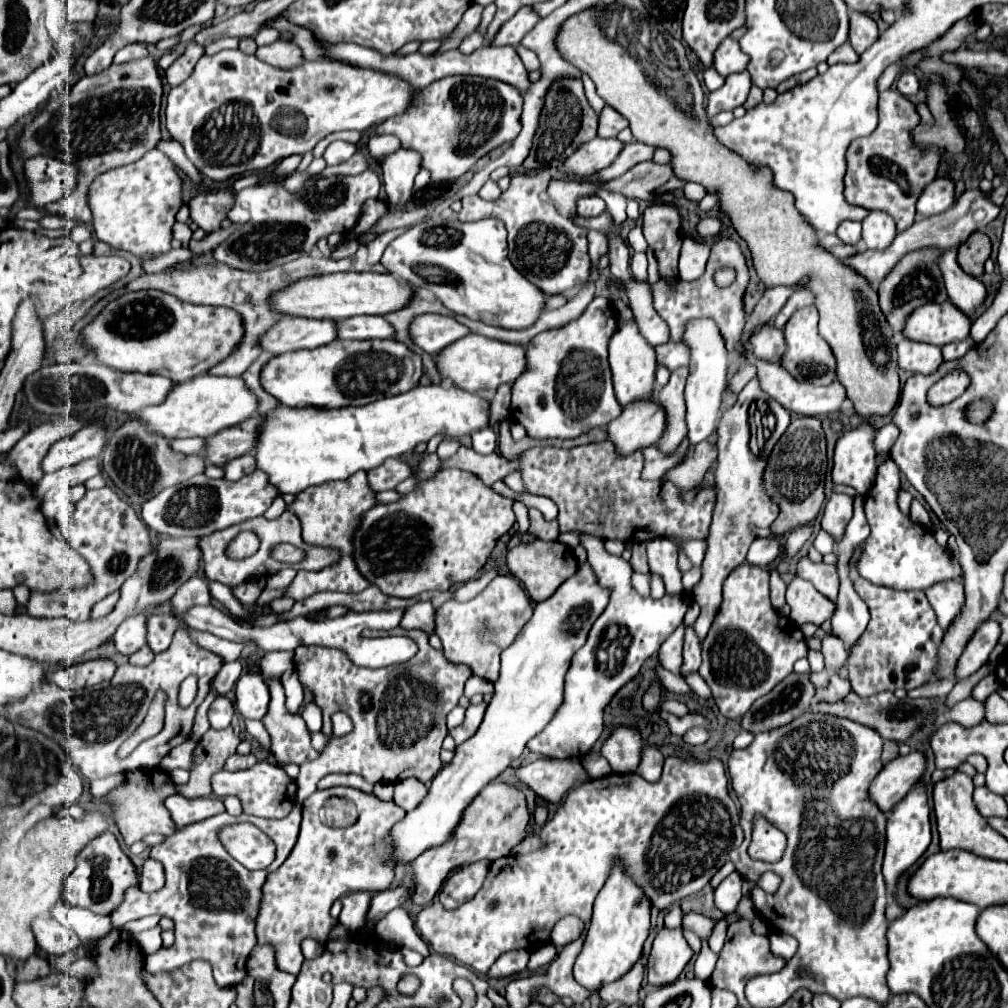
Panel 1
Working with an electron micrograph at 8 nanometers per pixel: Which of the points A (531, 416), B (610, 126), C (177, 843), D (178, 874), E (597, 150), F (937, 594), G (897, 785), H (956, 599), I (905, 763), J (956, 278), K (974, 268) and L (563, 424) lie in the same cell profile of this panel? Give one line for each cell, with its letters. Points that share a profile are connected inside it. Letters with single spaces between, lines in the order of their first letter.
A L
B
C D
E
F H
G I
J
K

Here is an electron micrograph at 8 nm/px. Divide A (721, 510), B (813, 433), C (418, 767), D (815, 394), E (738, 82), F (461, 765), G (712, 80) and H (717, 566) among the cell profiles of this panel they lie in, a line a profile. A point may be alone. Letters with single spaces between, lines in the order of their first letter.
A H
B
C
D
E
F
G

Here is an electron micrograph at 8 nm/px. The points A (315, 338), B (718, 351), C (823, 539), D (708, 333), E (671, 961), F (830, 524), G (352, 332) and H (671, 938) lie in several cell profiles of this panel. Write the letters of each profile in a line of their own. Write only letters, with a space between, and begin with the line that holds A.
A
B D
C
E H
F
G

